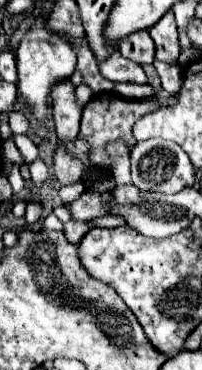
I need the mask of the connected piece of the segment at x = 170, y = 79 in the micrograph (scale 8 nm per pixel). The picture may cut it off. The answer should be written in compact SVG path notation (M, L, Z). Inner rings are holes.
M154 60L154 67L160 77L161 86L172 96L176 94L184 82L184 72L178 64L168 64Z

